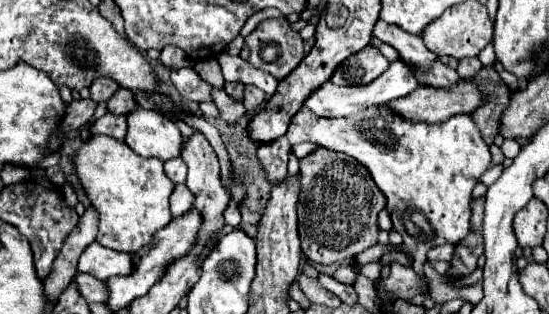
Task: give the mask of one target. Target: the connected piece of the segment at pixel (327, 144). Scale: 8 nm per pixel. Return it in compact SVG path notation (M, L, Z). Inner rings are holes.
M387 105L371 107L361 119L327 119L317 117L307 107L291 119L285 137L291 145L311 141L325 149L347 153L363 163L373 175L377 187L387 197L393 227L403 235L403 245L413 257L425 257L433 245L457 245L469 235L473 187L479 177L491 167L489 145L483 141L479 129L469 115L455 115L443 123L413 123L387 111ZM405 211L419 211L427 217L433 237L415 239L407 233L403 215Z

